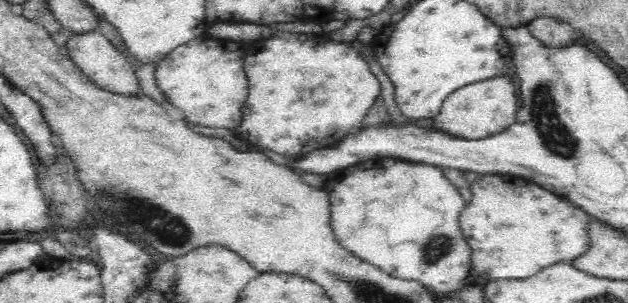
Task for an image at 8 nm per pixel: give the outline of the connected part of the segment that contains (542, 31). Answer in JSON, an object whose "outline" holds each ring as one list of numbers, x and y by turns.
{"outline":[[539,16,530,20,525,26,541,43,548,47,570,46,576,40,580,40,575,28,562,20,556,20,552,16]]}

